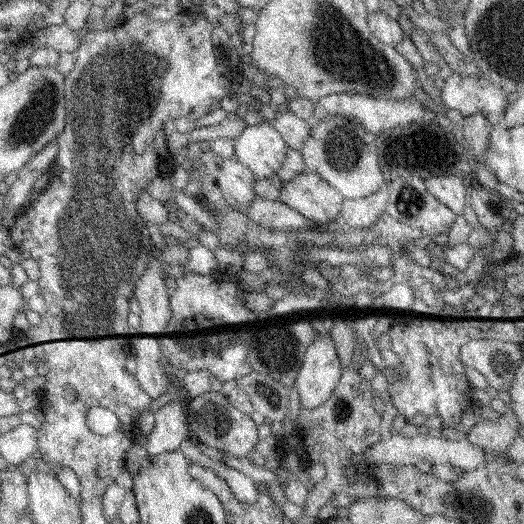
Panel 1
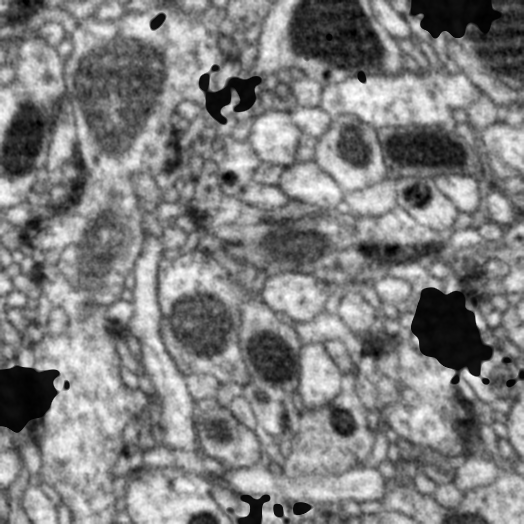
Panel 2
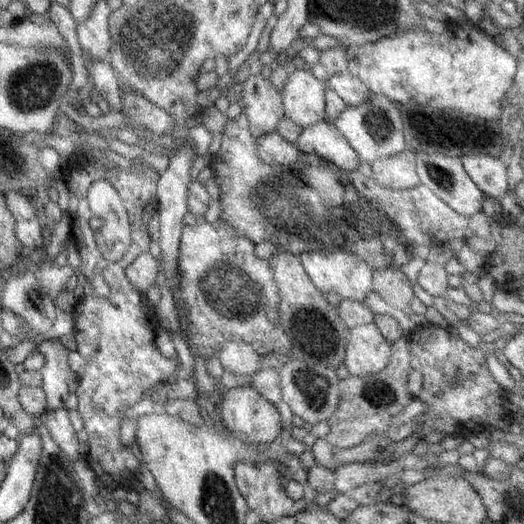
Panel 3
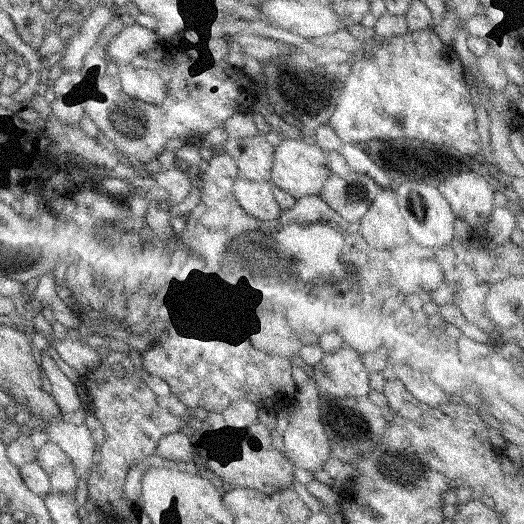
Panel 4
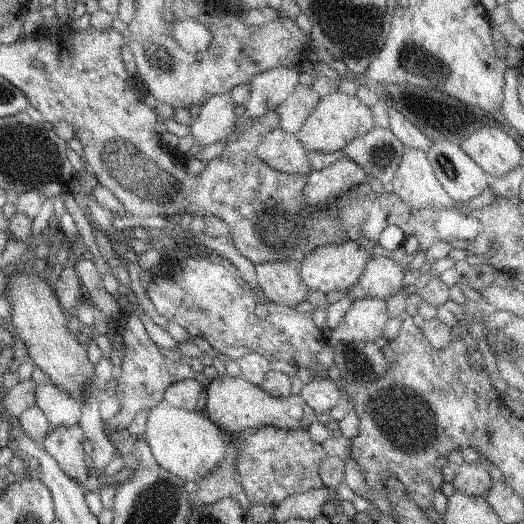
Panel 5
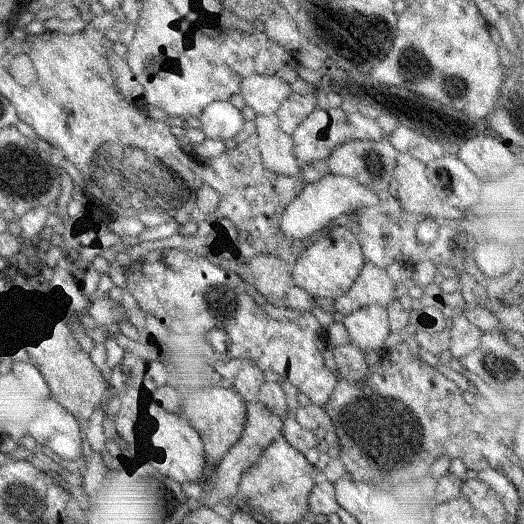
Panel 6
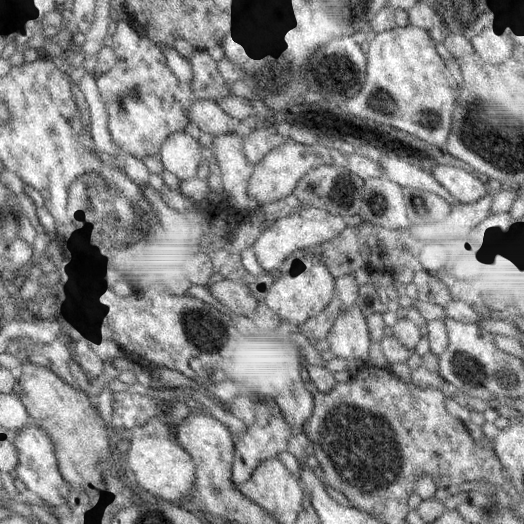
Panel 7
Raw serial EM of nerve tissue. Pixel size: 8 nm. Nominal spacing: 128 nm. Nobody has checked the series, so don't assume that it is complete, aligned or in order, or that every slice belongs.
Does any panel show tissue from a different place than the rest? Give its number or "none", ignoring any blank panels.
none

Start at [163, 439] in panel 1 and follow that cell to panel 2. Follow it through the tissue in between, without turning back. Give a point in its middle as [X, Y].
[177, 414]

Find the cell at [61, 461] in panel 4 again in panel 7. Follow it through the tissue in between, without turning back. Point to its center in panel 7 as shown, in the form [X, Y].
[6, 410]

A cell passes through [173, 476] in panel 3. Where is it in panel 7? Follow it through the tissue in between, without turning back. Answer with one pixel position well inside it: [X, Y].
[165, 470]

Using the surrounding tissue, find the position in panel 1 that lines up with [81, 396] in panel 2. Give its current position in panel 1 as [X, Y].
[89, 390]

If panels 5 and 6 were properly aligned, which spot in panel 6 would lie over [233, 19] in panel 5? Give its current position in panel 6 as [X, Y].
[231, 25]

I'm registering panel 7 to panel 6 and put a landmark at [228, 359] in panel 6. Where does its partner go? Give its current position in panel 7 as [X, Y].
[212, 383]

